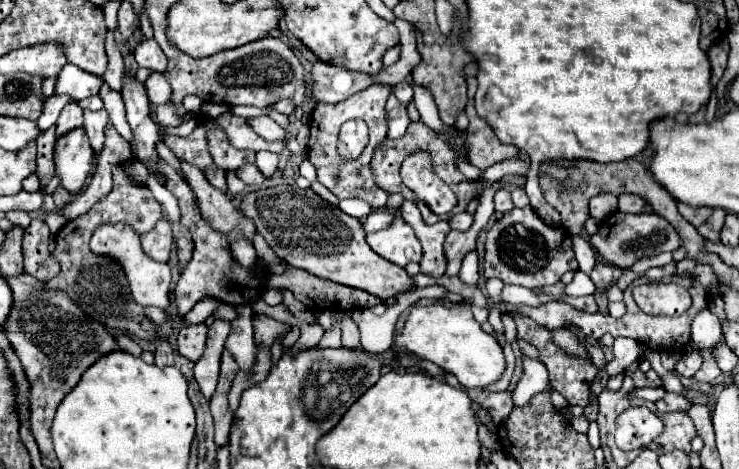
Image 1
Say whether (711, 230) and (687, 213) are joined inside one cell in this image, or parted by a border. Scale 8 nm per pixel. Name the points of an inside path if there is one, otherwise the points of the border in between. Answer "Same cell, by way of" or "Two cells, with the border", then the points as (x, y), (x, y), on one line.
Two cells, with the border (698, 227), (701, 227), (713, 215), (714, 209)

